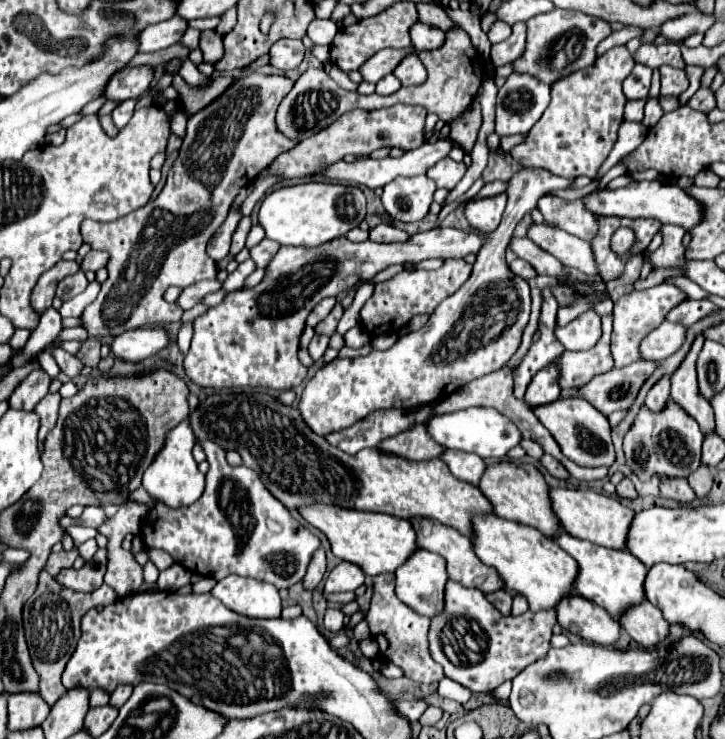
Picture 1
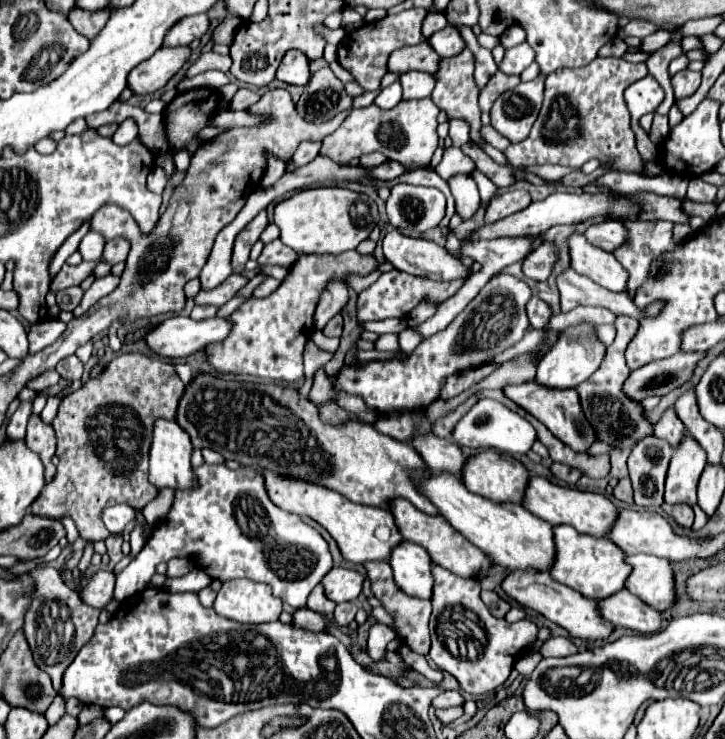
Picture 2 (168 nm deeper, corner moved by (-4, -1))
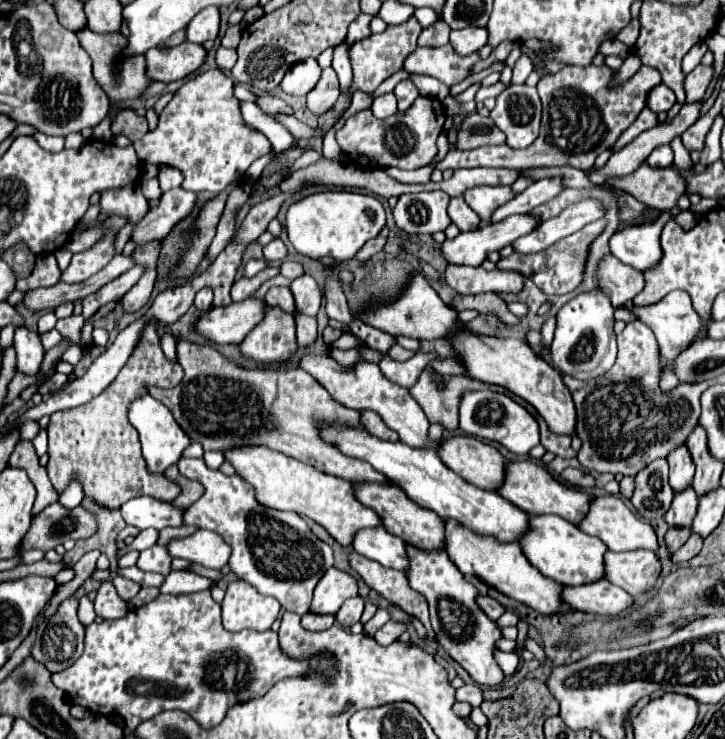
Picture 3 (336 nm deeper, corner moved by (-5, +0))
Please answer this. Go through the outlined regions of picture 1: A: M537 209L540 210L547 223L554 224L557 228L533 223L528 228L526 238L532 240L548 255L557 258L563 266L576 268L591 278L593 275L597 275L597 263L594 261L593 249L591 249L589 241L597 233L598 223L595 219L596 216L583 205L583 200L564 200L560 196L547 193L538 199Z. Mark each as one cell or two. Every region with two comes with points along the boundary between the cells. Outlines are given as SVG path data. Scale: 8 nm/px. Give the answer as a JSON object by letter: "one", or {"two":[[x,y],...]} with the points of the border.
{"A":{"two":[[557,227],[573,233],[588,241]]}}

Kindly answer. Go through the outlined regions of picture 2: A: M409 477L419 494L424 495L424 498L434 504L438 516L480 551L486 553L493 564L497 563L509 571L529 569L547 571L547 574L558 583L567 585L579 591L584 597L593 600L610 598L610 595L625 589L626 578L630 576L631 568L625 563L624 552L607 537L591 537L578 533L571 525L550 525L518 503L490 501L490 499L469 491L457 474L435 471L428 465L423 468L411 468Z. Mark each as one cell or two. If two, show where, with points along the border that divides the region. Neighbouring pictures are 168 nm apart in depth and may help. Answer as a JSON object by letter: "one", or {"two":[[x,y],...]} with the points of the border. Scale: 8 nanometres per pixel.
{"A":{"two":[[553,526],[551,530],[555,552],[553,554],[553,563],[547,571]]}}

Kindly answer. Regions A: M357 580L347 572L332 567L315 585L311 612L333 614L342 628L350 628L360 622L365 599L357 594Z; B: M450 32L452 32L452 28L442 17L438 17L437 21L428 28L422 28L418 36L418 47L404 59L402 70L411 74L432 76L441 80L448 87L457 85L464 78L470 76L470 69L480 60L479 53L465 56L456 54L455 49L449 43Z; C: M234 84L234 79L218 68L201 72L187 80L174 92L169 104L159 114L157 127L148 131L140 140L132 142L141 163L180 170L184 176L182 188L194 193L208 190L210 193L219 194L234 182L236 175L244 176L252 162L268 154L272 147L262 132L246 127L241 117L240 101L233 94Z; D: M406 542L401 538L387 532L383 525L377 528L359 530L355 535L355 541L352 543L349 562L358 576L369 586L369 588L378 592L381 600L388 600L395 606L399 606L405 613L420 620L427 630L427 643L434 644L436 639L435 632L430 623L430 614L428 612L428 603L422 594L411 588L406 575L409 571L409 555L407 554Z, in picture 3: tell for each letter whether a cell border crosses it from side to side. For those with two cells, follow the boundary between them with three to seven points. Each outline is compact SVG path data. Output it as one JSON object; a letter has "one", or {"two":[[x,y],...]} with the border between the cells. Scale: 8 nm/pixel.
{"A":{"two":[[358,595],[348,598],[338,608],[336,615]]},"B":{"two":[[448,43],[436,47],[418,46]]},"C":"one","D":{"two":[[354,551],[377,561],[387,568],[397,569],[406,574]]}}

